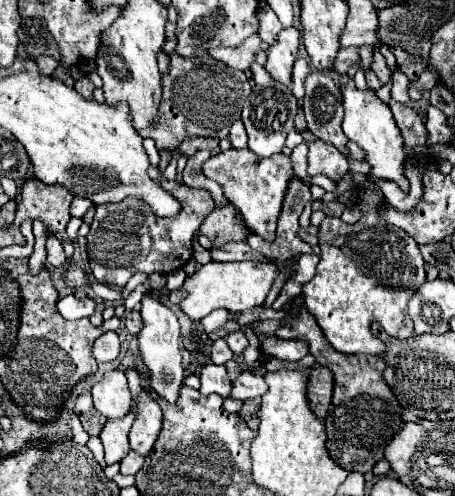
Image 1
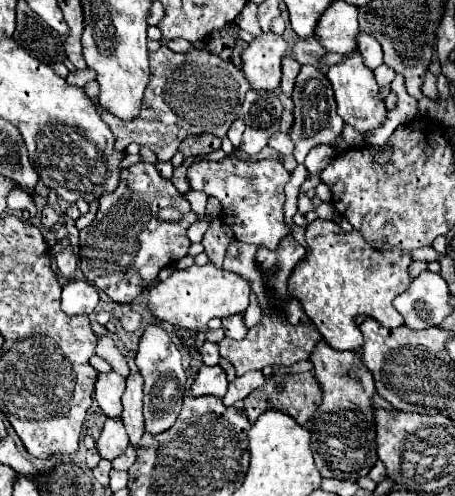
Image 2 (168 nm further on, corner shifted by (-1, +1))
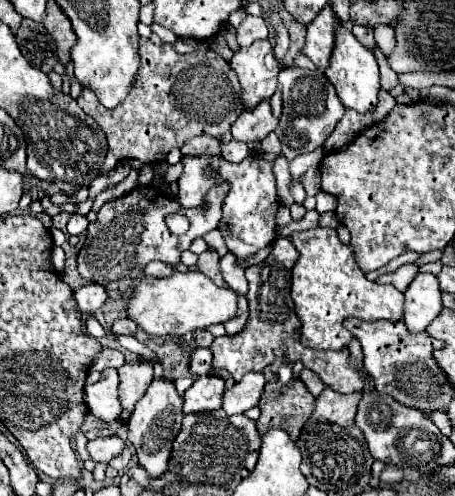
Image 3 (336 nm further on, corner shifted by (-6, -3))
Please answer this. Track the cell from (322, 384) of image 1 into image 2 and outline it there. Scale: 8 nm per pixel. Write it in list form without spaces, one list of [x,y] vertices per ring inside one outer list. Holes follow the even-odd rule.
[[[311,371],[307,373],[299,373],[299,375],[293,375],[293,373],[287,373],[287,375],[273,375],[269,379],[265,379],[265,383],[261,387],[257,387],[247,399],[245,399],[245,411],[247,411],[247,417],[251,423],[257,421],[257,417],[263,413],[263,411],[269,411],[269,409],[277,409],[277,411],[285,411],[289,417],[293,417],[299,425],[307,423],[317,405],[321,403],[321,387],[315,379],[315,375]]]

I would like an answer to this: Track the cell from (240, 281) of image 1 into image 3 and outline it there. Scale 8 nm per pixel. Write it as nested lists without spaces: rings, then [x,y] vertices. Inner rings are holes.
[[[200,271],[174,273],[172,277],[166,279],[156,279],[146,275],[138,281],[132,299],[128,303],[128,319],[136,321],[138,327],[142,327],[146,333],[158,337],[190,335],[214,323],[226,323],[228,319],[236,317],[236,313],[238,313],[238,295],[234,293],[234,289],[210,283],[210,279]]]

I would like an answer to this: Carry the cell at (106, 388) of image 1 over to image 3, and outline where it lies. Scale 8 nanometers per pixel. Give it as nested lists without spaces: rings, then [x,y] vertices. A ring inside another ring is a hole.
[[[116,369],[102,371],[102,379],[94,385],[88,385],[84,391],[90,413],[94,413],[102,421],[120,419],[122,407],[118,399],[118,385],[120,385],[120,377]]]

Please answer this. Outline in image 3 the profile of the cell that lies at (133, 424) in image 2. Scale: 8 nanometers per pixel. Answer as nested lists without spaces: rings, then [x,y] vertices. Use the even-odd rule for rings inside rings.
[[[134,361],[122,365],[118,369],[118,375],[120,375],[120,403],[124,409],[124,419],[128,419],[128,415],[134,411],[134,405],[144,395],[146,387],[152,383],[154,373],[148,363]]]

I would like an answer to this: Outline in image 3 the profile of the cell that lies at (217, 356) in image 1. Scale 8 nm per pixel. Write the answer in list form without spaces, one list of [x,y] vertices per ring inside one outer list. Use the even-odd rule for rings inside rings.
[[[196,347],[190,355],[190,371],[194,375],[208,375],[210,369],[212,369],[212,351]]]

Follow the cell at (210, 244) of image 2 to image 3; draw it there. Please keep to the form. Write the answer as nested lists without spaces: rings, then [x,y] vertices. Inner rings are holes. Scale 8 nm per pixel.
[[[206,249],[204,253],[200,253],[200,259],[198,259],[198,269],[210,277],[214,283],[218,285],[224,285],[226,281],[222,279],[222,273],[220,273],[220,255],[214,251],[214,249]]]

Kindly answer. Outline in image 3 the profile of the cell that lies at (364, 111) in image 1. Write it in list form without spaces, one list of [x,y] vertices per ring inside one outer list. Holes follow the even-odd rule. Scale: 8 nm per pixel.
[[[338,27],[336,31],[336,47],[330,57],[330,65],[324,71],[328,81],[340,93],[340,101],[346,109],[354,109],[362,115],[372,113],[378,105],[378,91],[380,91],[380,71],[374,55],[352,35],[350,27]]]

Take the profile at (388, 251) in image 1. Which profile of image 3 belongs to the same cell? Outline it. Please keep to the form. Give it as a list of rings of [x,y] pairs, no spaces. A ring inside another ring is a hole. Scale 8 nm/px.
[[[316,227],[292,233],[292,243],[300,251],[300,259],[292,269],[292,299],[296,315],[302,321],[302,343],[314,349],[342,351],[350,345],[352,333],[342,325],[346,317],[358,319],[388,319],[400,321],[404,315],[404,293],[394,285],[368,281],[366,273],[356,263],[354,247],[338,239],[336,229]]]

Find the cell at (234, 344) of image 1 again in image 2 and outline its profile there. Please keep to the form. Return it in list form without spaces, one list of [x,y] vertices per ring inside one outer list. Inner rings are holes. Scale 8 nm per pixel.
[[[243,313],[225,317],[225,319],[223,319],[223,331],[225,331],[225,335],[231,337],[231,339],[237,339],[237,341],[243,339],[243,337],[247,335],[247,327],[245,327],[245,323],[243,323]]]

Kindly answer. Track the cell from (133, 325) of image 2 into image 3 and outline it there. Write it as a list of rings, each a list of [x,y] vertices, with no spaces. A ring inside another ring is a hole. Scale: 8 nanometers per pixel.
[[[124,317],[124,319],[116,319],[112,325],[112,333],[114,335],[134,335],[138,329],[138,325],[132,323],[132,319]]]

